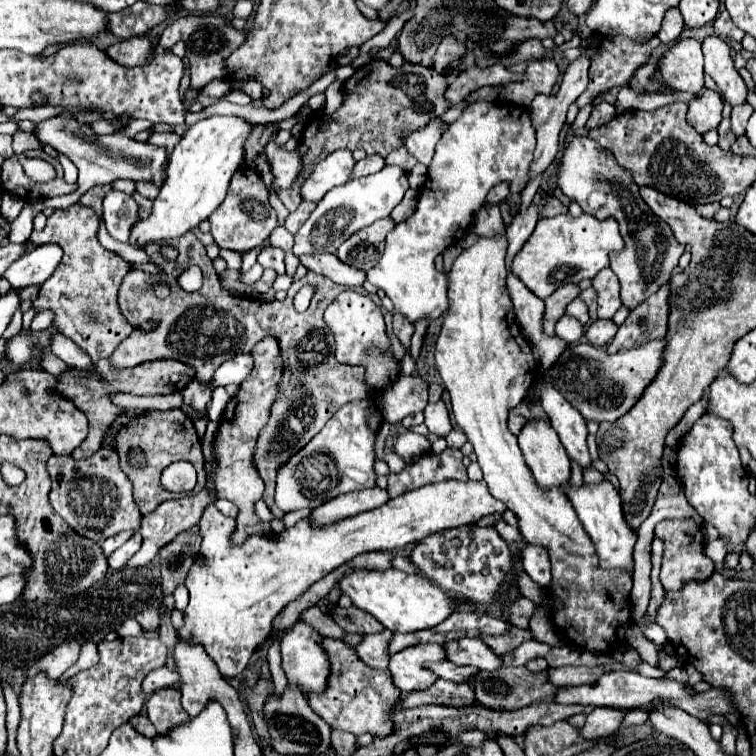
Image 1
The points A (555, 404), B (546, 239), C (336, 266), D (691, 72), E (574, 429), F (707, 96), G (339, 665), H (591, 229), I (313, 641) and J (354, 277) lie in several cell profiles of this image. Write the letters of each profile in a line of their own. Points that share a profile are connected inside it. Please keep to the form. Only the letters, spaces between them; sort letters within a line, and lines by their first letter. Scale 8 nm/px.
A E
B H
C J
D
F
G
I

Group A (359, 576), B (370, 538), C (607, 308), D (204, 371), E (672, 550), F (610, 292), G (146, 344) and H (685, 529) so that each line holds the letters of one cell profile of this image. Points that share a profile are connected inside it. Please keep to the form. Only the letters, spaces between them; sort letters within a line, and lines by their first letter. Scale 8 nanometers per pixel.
A
B
C F
D G
E H

